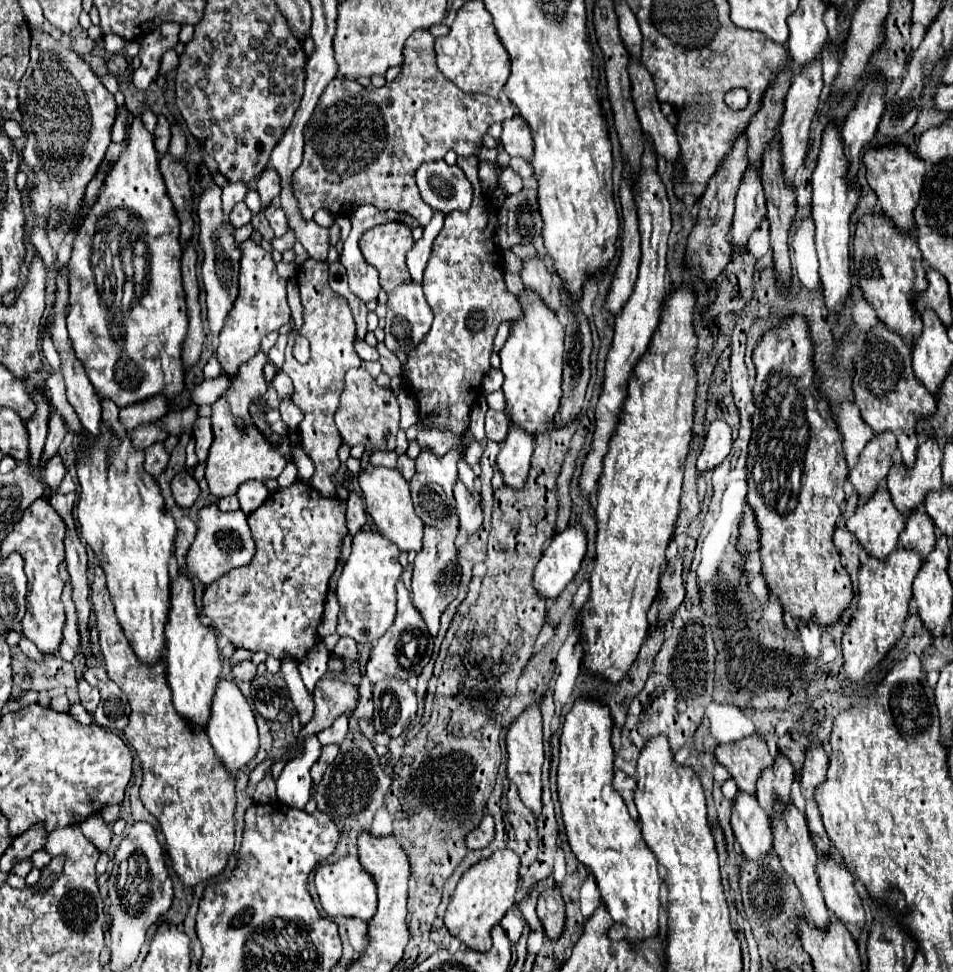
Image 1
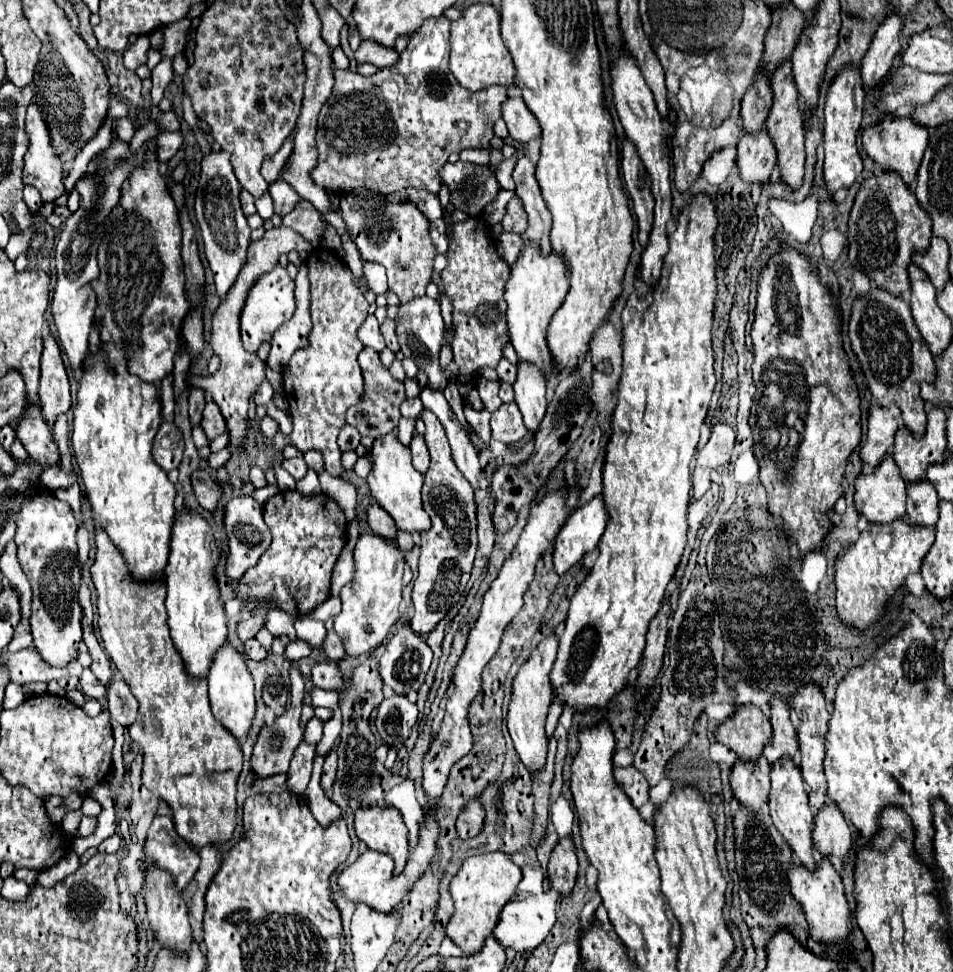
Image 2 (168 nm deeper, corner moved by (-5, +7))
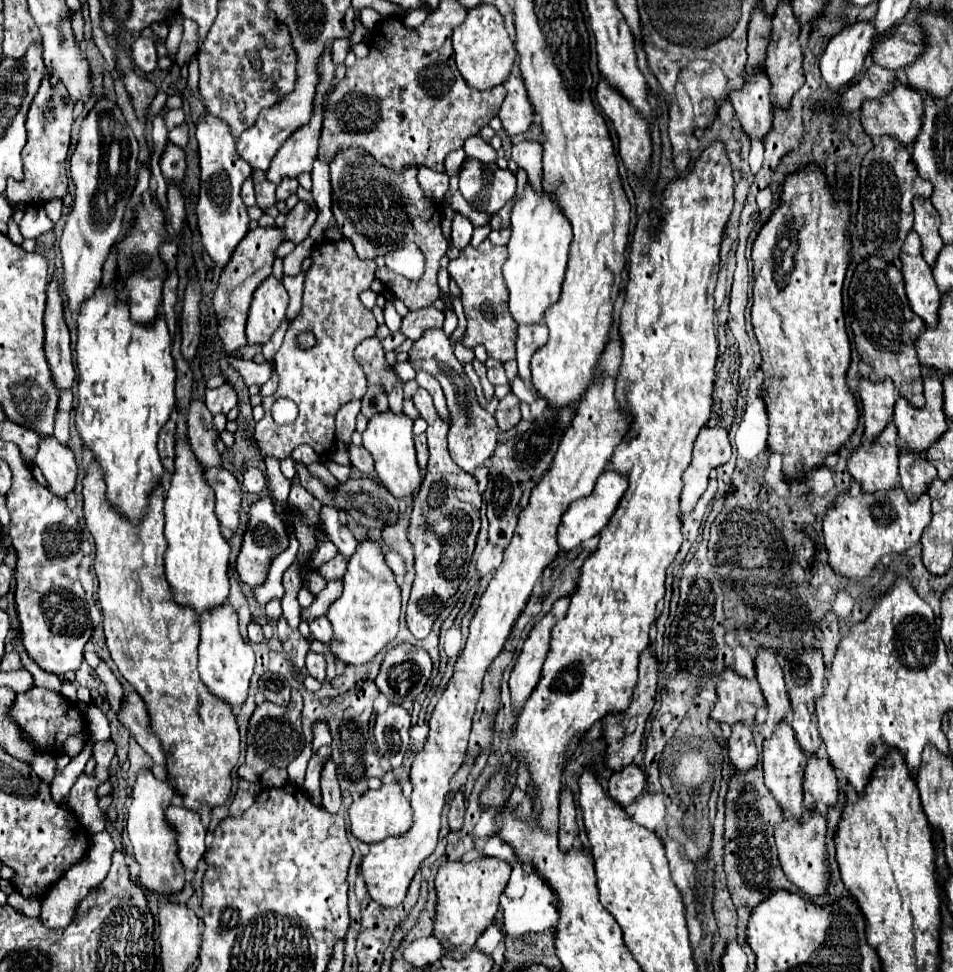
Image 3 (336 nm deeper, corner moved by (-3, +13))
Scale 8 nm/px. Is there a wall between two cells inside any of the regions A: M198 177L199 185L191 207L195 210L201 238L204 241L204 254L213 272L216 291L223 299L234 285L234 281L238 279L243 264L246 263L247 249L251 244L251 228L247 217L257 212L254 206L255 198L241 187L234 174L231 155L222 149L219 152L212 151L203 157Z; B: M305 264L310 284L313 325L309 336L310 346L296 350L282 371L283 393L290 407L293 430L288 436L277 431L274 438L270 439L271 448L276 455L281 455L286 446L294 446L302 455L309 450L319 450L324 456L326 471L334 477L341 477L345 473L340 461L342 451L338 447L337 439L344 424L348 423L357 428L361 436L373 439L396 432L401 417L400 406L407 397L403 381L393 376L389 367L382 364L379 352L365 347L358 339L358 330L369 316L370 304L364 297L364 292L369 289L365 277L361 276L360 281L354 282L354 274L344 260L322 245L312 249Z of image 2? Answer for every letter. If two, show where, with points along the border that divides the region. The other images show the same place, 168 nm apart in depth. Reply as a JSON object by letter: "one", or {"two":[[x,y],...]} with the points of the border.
{"A":{"two":[[242,188],[239,192],[239,199],[242,213],[246,217]]},"B":{"two":[[365,347],[356,356],[363,378],[364,390],[361,399],[345,414],[347,422]]}}

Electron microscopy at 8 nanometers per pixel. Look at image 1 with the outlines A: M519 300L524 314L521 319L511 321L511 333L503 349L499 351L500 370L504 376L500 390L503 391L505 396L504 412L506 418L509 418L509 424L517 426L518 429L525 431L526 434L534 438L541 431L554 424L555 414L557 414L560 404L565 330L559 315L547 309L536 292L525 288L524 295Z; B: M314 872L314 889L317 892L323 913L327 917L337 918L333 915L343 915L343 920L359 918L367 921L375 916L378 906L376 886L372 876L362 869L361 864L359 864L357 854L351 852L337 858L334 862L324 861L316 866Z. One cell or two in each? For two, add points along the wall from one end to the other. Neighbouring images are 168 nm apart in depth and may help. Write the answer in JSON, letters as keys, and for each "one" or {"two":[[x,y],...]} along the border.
{"A":"one","B":"one"}

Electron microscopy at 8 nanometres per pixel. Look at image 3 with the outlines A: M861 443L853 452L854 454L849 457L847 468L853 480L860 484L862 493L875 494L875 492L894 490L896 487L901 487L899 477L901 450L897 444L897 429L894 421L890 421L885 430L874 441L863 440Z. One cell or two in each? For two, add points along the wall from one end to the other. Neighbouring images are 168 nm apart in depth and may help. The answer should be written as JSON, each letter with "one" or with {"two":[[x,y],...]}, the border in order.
{"A":"one"}

